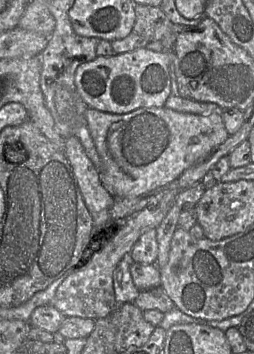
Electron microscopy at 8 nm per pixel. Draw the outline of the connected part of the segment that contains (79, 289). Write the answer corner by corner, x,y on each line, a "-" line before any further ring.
158,205
149,206
123,222
112,222
113,229
117,229
117,234
92,257
87,265
80,266
78,270
67,277
57,289
55,297
49,305
54,306
65,317
98,320
111,316
119,307
113,283
117,265
130,255
132,248
145,232
157,229
167,212
168,210
162,210

